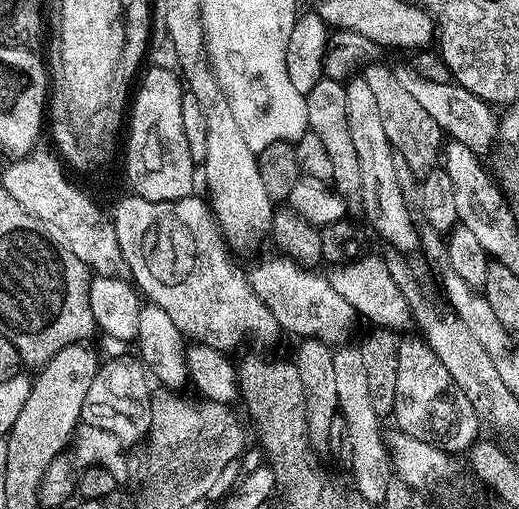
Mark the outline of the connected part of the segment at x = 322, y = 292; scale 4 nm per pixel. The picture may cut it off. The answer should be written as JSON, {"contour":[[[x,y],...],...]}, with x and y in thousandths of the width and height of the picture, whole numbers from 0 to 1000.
{"contour":[[[534,503],[493,525],[478,552],[486,572],[511,601],[528,617],[534,642],[547,646],[580,666],[618,666],[634,678],[647,674],[671,652],[678,637],[680,615],[665,609],[647,621],[655,639],[645,644],[644,617],[651,583],[638,552],[628,544],[613,542],[599,528],[570,519],[549,503]]]}

